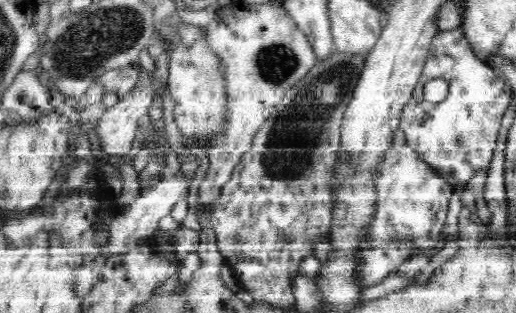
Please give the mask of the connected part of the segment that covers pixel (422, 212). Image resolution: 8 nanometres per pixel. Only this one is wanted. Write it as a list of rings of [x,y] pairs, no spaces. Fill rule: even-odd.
[[[401,128],[393,133],[393,145],[385,153],[385,161],[379,167],[379,177],[376,180],[380,201],[375,222],[372,223],[373,241],[368,243],[367,249],[393,239],[415,239],[414,242],[418,245],[417,254],[421,250],[441,246],[441,227],[456,192],[447,179],[437,174],[406,142]]]

